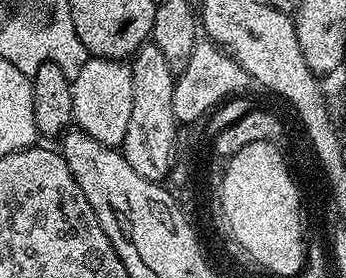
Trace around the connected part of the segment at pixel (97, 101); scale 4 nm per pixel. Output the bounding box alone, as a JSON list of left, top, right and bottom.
[71,56,133,147]

